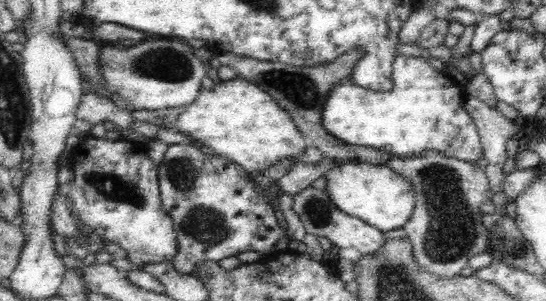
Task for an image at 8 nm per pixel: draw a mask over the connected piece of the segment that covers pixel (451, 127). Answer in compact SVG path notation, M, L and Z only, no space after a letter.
M399 52L393 59L392 82L393 87L389 91L371 91L355 85L349 76L341 79L325 97L321 124L329 134L346 144L381 148L401 159L419 157L425 151L436 151L447 157L470 162L483 158L481 136L471 114L463 107L465 89L461 84L444 71L435 70L422 56L407 56Z

